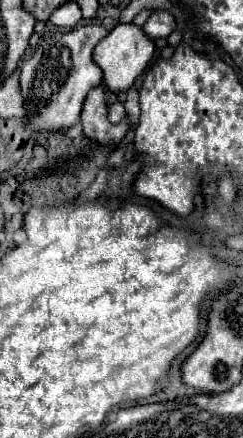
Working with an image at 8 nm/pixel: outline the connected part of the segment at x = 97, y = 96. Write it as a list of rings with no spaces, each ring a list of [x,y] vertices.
[[[99,84],[87,94],[87,100],[81,112],[81,122],[83,122],[83,132],[89,138],[109,144],[109,142],[119,142],[125,136],[125,132],[129,130],[129,116],[125,114],[125,118],[119,124],[111,124],[107,116],[109,108],[107,108],[105,94],[107,94],[107,88],[103,84]]]

